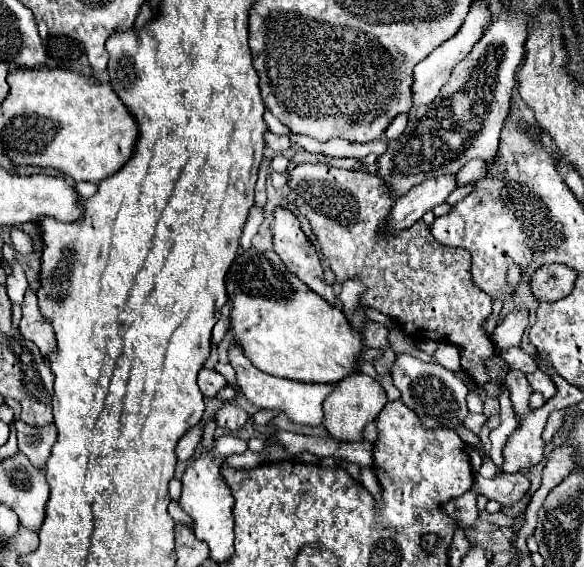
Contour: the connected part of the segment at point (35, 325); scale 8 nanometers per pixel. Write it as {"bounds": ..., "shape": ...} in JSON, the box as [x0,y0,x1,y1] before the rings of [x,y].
{"bounds":[20,291,56,359],"shape":[[[26,291],[24,303],[22,303],[22,321],[20,321],[20,333],[34,341],[42,353],[42,357],[46,359],[48,353],[52,353],[56,347],[56,339],[54,339],[54,331],[50,327],[50,323],[46,323],[38,311],[38,303],[36,303],[36,295],[34,291]]]}

